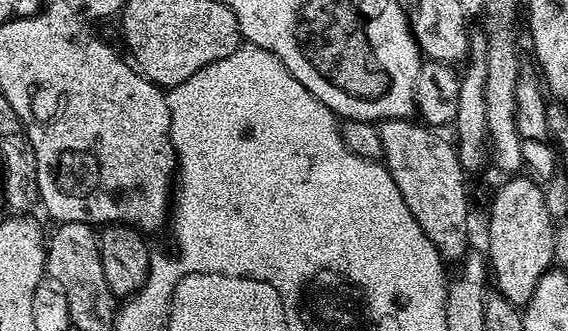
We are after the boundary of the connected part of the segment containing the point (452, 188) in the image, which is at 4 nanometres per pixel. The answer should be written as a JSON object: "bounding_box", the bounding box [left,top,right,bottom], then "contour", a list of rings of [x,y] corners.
{"bounding_box":[377,118,471,261],"contour":[[[413,118],[380,121],[377,124],[377,133],[381,139],[381,155],[385,169],[391,174],[395,186],[399,186],[403,202],[407,202],[407,208],[411,210],[411,214],[415,214],[415,222],[423,226],[423,232],[427,234],[427,238],[435,246],[442,260],[460,261],[461,257],[470,251],[471,244],[469,244],[469,192],[465,189],[467,172],[461,167],[456,147],[450,141],[448,144],[440,136],[442,134],[440,131]]]}

